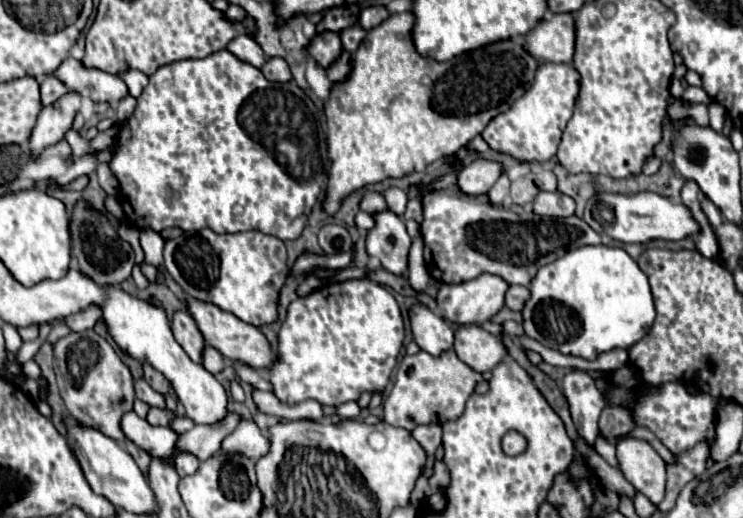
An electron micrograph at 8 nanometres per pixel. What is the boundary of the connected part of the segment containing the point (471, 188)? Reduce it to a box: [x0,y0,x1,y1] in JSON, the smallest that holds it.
[458,157,502,195]

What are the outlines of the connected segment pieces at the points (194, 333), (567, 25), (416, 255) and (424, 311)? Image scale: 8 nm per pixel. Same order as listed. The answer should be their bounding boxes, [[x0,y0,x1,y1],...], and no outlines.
[[172,309,202,363],[524,13,576,63],[408,237,430,291],[410,303,454,355]]

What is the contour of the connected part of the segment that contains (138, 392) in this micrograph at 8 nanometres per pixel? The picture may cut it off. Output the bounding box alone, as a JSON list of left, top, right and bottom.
[135,379,166,408]

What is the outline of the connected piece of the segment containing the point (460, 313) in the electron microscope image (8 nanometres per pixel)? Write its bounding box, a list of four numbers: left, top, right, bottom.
[436,273,510,323]

